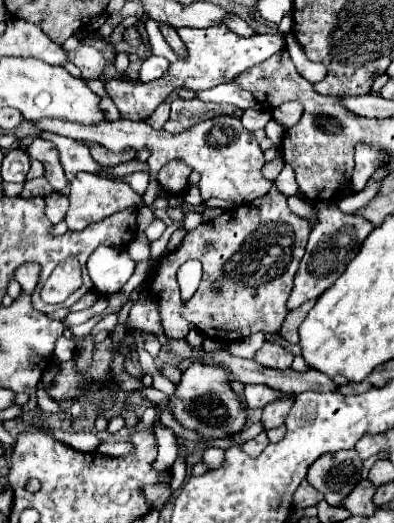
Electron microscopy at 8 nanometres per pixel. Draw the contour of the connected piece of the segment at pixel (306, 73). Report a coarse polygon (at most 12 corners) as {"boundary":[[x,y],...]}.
{"boundary":[[287,37],[287,51],[307,81],[325,77],[325,65],[309,63],[295,37]]}

